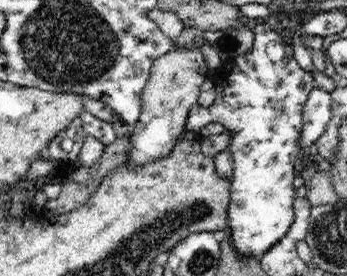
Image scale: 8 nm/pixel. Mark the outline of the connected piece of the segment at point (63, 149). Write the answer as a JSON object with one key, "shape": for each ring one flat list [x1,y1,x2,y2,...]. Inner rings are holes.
{"shape":[[84,111,80,116,76,116,62,132,59,132,52,142,49,142,45,154,55,161,64,161,79,166,78,153,87,136,98,139,106,146,116,139,112,123]]}

